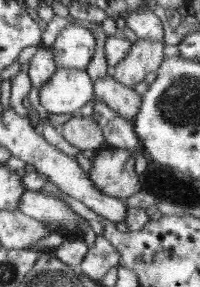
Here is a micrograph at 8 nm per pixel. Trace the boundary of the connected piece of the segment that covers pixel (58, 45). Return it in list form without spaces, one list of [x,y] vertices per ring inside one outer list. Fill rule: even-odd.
[[[81,24],[67,25],[51,48],[56,67],[86,70],[95,54],[95,35]]]

